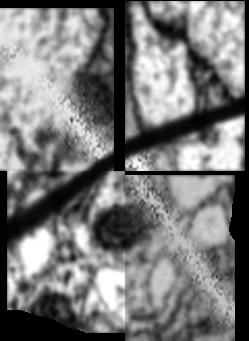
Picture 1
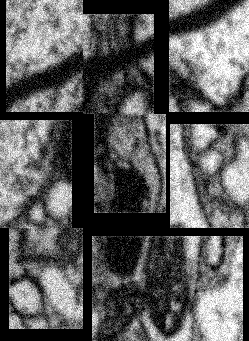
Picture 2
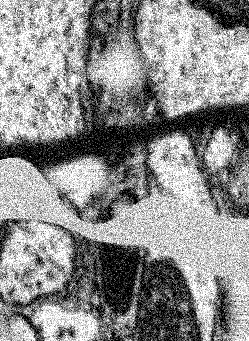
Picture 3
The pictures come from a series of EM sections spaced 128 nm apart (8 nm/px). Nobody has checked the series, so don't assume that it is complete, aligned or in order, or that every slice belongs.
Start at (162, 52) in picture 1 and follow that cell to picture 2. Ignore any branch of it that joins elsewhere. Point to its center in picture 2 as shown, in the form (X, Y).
(167, 272)

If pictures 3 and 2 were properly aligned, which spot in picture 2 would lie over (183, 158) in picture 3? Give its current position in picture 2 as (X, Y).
(181, 173)

